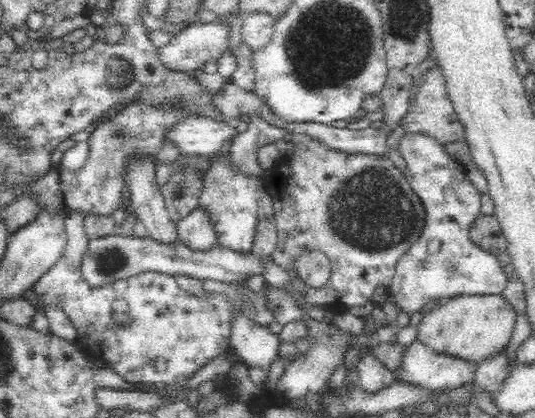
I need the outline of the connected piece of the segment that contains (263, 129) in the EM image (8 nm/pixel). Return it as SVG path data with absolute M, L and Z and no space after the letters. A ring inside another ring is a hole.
M251 113L248 128L244 132L238 132L231 138L229 155L234 160L236 168L240 172L246 172L250 176L264 176L267 172L258 168L256 152L260 146L265 146L279 140L289 134L287 127L279 127L275 123L263 118L261 113Z

